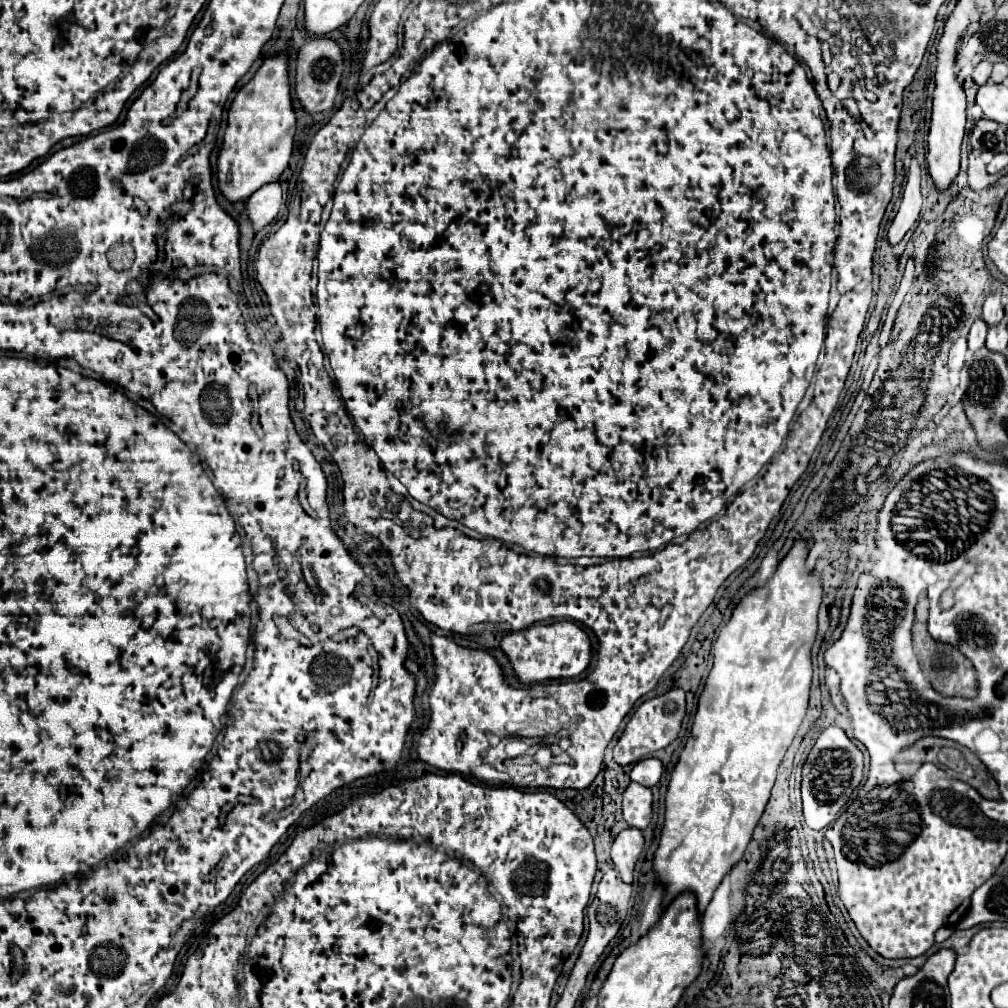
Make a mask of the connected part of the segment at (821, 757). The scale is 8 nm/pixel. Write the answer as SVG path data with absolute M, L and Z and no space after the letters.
M831 725L819 735L815 747L811 749L805 761L801 783L803 815L805 823L811 829L825 829L839 817L839 813L847 807L849 799L855 797L855 789L863 781L863 767L865 761L861 749L847 737L847 733L841 727Z

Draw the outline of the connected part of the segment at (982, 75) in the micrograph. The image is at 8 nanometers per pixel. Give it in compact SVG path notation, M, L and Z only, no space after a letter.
M981 61L975 71L973 71L973 81L977 85L985 85L989 81L989 75L991 75L991 63L989 61Z

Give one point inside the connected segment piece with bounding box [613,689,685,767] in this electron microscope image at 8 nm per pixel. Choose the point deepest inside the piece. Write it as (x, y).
(657, 722)

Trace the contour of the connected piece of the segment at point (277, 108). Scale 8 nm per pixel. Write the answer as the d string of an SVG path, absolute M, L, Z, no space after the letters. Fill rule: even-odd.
M289 39L281 53L267 57L253 79L237 91L229 107L227 129L217 159L217 177L223 195L233 203L247 199L265 183L277 181L289 165L295 137L295 109L289 83L289 55L293 49L295 43Z

